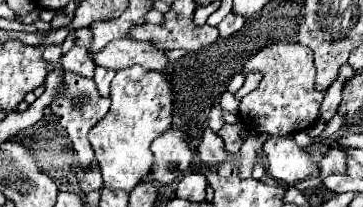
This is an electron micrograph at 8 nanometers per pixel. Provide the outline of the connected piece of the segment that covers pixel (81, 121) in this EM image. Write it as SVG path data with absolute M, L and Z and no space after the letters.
M65 71L65 87L59 91L59 95L53 99L51 109L53 113L59 117L59 123L67 129L71 141L73 141L73 149L79 157L79 163L83 169L89 169L89 165L93 165L93 149L87 141L87 133L93 129L93 125L97 125L109 111L109 99L101 97L93 79L85 79L73 73Z

